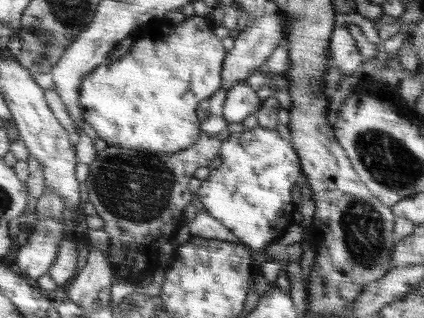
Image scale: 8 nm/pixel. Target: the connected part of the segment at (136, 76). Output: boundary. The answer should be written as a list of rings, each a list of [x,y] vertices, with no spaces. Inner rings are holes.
[[[205,17],[196,18],[188,18],[186,22],[182,22],[182,26],[178,28],[178,30],[174,30],[174,32],[168,32],[168,42],[163,42],[163,33],[160,34],[160,42],[156,42],[156,40],[152,40],[152,38],[140,38],[138,42],[134,42],[131,44],[129,52],[122,55],[112,64],[105,64],[104,66],[98,66],[95,70],[92,70],[89,74],[86,74],[86,77],[82,78],[82,83],[80,84],[80,94],[78,97],[78,106],[80,106],[80,110],[82,110],[82,118],[84,121],[88,122],[90,126],[99,134],[104,142],[107,142],[109,146],[114,147],[126,147],[127,149],[144,149],[148,150],[152,153],[164,153],[164,154],[174,154],[174,152],[178,152],[178,150],[186,150],[186,148],[190,148],[194,142],[200,138],[200,135],[203,133],[200,129],[200,119],[198,119],[198,115],[196,115],[196,108],[198,108],[198,104],[204,100],[208,100],[218,88],[220,88],[222,81],[222,70],[225,54],[227,53],[224,47],[222,46],[222,42],[216,35],[214,34],[214,24]]]

